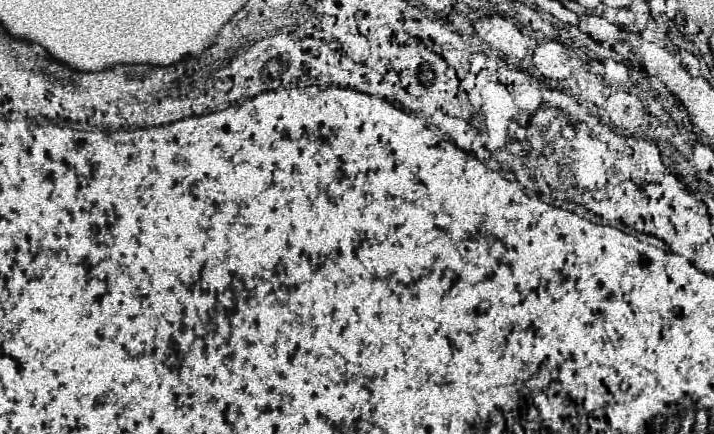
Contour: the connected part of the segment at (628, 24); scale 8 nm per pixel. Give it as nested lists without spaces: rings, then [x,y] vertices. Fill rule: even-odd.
[[[621,8],[617,10],[617,26],[623,26],[623,28],[633,28],[635,26],[635,14],[627,8]]]

